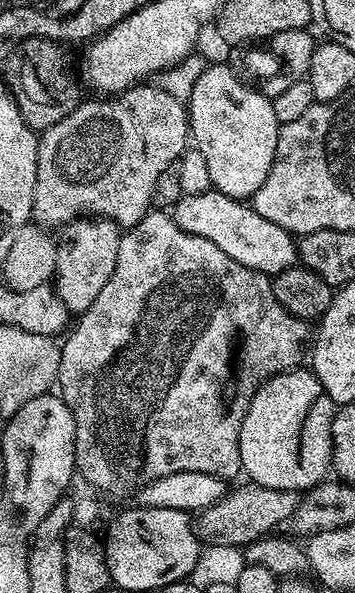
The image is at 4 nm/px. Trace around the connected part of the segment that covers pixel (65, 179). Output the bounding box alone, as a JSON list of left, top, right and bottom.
[32,84,191,228]

